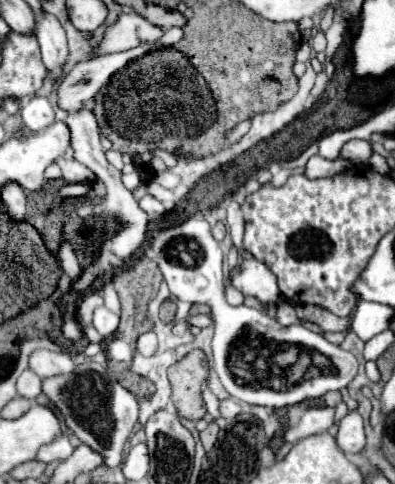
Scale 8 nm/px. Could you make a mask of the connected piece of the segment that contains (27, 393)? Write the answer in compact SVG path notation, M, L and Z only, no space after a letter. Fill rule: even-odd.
M26 369L20 377L18 377L18 397L26 397L26 399L36 399L40 393L42 393L42 389L40 389L40 385L42 385L42 379L36 375L36 373L32 373L30 369Z

